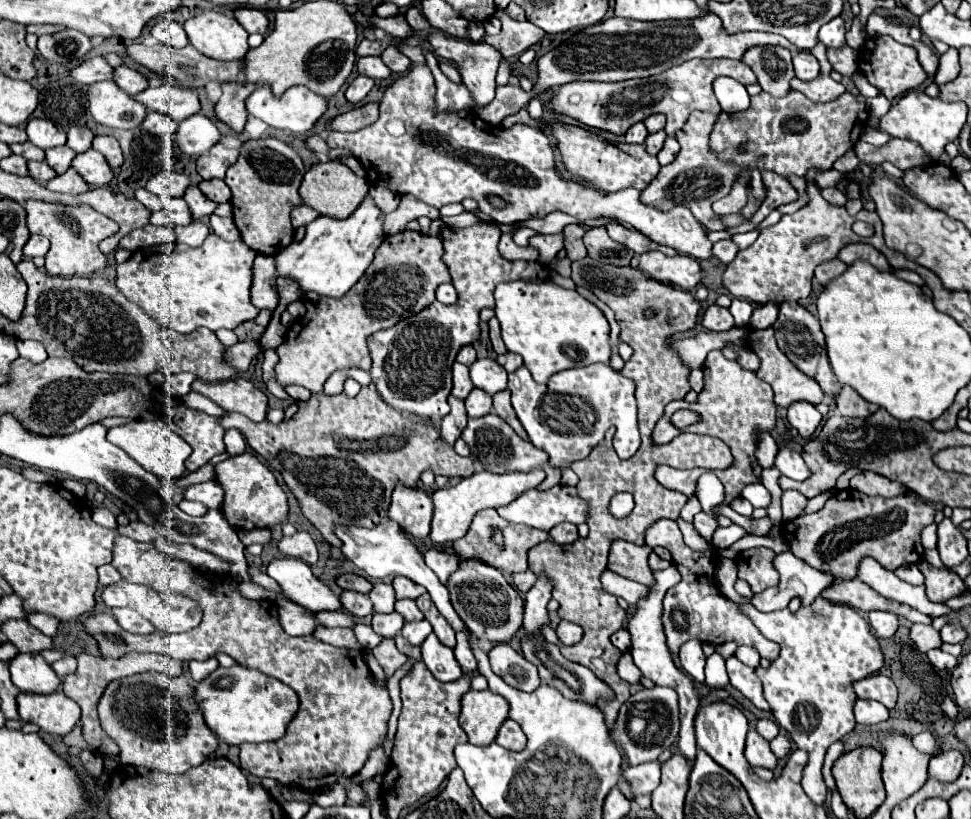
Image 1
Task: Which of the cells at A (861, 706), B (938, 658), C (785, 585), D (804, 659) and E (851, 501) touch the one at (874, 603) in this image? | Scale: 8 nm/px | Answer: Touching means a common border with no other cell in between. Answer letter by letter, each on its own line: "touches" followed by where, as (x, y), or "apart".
A: apart
B: apart
C: touches (826, 587)
D: touches (841, 603)
E: touches (845, 579)

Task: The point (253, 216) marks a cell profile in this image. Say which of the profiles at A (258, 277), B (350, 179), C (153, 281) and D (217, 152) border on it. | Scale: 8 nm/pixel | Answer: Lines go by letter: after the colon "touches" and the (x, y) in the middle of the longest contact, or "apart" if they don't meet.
A: touches (265, 254)
B: touches (299, 186)
C: touches (247, 246)
D: touches (231, 164)

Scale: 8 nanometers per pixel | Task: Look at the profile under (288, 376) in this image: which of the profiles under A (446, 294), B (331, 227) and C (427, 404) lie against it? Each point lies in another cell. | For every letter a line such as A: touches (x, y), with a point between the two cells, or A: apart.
A: touches (438, 287)
B: touches (354, 283)
C: touches (390, 327)

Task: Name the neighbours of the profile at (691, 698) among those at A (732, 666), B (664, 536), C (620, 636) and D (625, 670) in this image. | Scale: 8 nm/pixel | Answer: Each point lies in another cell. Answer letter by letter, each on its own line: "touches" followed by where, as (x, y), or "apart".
A: apart
B: touches (662, 611)
C: touches (631, 638)
D: touches (635, 663)

